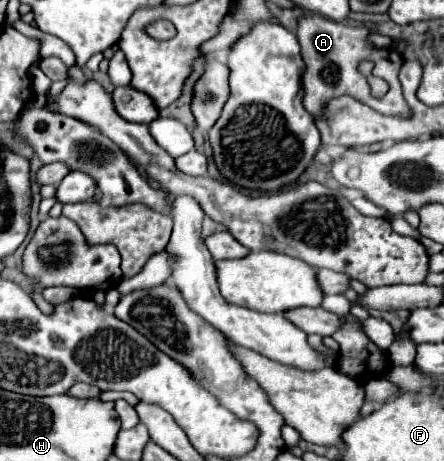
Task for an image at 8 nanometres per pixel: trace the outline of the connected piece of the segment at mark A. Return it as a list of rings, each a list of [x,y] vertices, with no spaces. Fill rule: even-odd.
[[[320,16],[300,18],[296,38],[302,46],[302,58],[306,62],[306,72],[302,76],[302,84],[304,84],[304,92],[306,92],[304,94],[304,108],[314,118],[318,118],[324,112],[326,104],[338,96],[352,96],[384,116],[402,116],[402,118],[410,116],[410,108],[402,96],[402,86],[398,80],[398,72],[404,64],[404,58],[394,48],[370,46],[368,34],[370,34],[370,30],[366,26],[346,26],[342,22],[332,22],[332,20],[320,18]],[[360,60],[376,62],[372,74],[388,82],[390,90],[382,98],[372,96],[368,80],[358,72]]]

